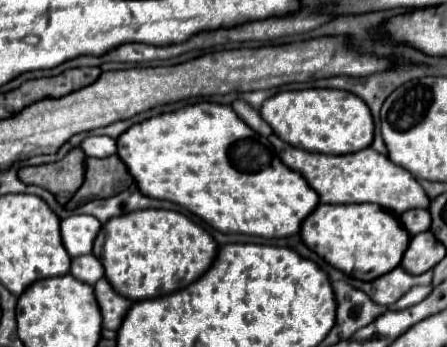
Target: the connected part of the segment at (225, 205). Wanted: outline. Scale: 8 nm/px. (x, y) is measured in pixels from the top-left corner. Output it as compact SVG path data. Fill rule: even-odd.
M197 102L153 116L141 124L133 124L117 138L117 154L127 166L141 194L179 204L219 232L285 238L297 234L301 222L319 204L315 190L309 188L303 176L287 168L271 150L267 138L247 128L247 124L243 124L243 120L235 116L235 110L227 104Z

